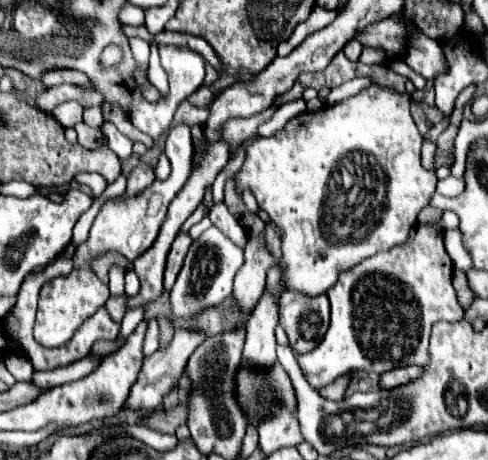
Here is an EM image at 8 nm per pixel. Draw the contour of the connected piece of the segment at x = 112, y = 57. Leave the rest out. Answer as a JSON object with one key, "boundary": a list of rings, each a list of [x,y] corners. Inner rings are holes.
{"boundary":[[[108,46],[100,60],[102,60],[102,66],[116,66],[120,58],[122,58],[122,52],[118,50],[118,46]]]}

